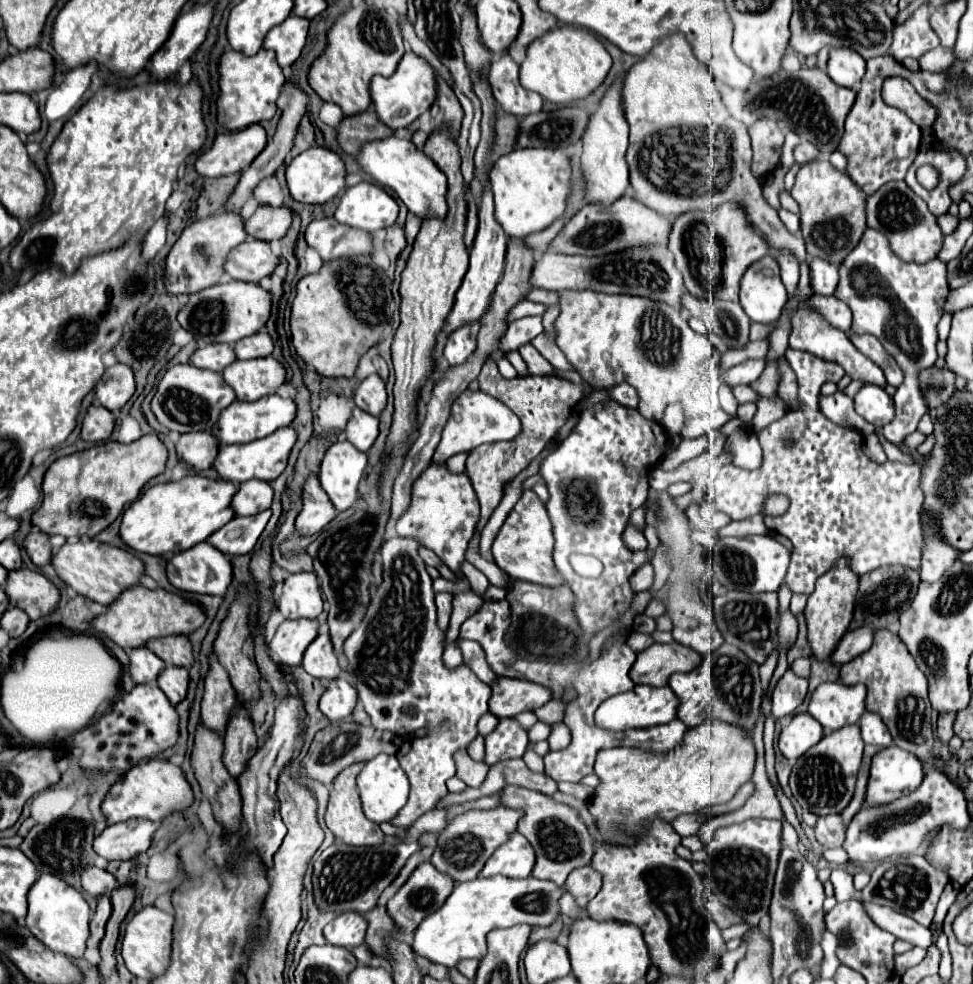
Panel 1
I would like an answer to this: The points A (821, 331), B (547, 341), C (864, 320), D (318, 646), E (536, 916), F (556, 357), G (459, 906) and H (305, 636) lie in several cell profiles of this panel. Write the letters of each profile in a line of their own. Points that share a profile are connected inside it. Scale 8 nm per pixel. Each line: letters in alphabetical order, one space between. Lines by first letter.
A
B F
C
D
E G
H

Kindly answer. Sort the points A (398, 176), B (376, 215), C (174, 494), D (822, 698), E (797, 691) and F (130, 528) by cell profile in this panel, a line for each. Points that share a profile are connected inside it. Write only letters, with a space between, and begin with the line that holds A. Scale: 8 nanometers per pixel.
A
B
C F
D
E

